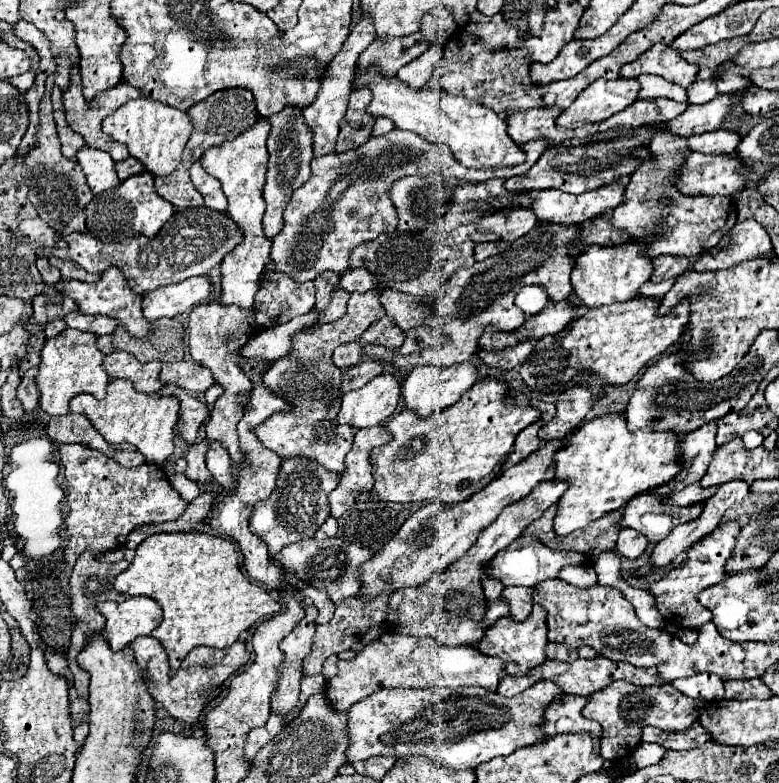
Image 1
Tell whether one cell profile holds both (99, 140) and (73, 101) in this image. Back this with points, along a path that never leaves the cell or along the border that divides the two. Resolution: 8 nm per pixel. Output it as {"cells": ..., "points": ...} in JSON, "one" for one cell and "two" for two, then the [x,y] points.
{"cells":"one","points":[[80,126]]}

